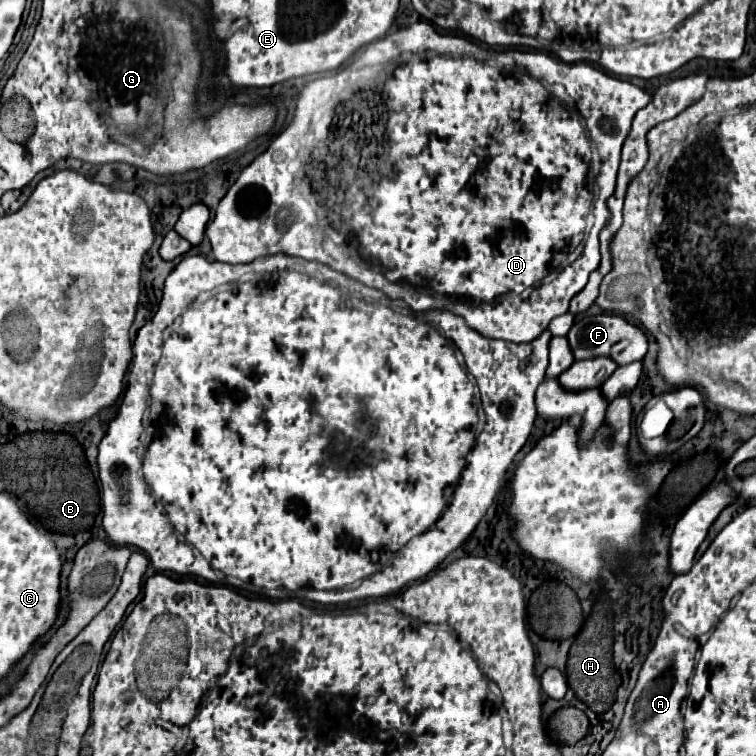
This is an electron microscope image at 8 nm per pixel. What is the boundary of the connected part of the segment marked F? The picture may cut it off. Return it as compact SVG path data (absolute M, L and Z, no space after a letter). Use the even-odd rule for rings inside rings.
M583 312L583 314L575 316L575 324L571 326L567 338L569 338L571 350L575 354L575 360L585 360L591 356L609 356L619 366L641 360L649 348L645 332L639 326L627 322L623 316L617 316L617 314L587 314L587 312Z

